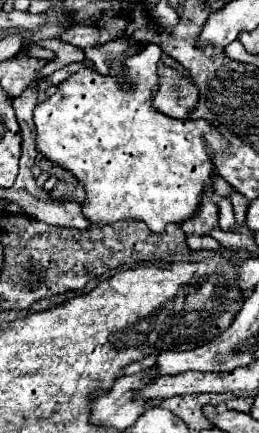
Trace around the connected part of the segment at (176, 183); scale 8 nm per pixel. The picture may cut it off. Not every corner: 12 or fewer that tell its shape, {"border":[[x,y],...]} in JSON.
{"border":[[160,47],[35,107],[91,223],[191,219],[229,141],[153,109]]}

